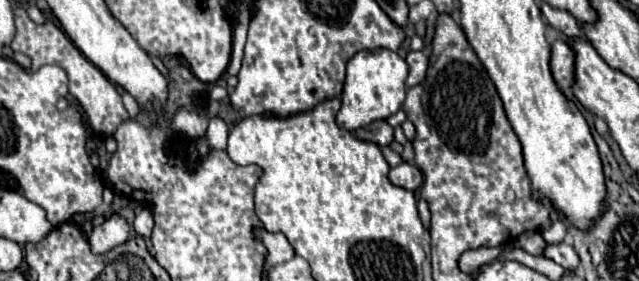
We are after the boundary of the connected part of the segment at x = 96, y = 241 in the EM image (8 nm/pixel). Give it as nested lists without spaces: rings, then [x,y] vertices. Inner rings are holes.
[[[112,214],[102,224],[92,228],[90,246],[92,246],[92,252],[104,254],[104,252],[112,250],[114,246],[126,242],[128,238],[130,238],[130,224],[126,222],[124,216]]]

